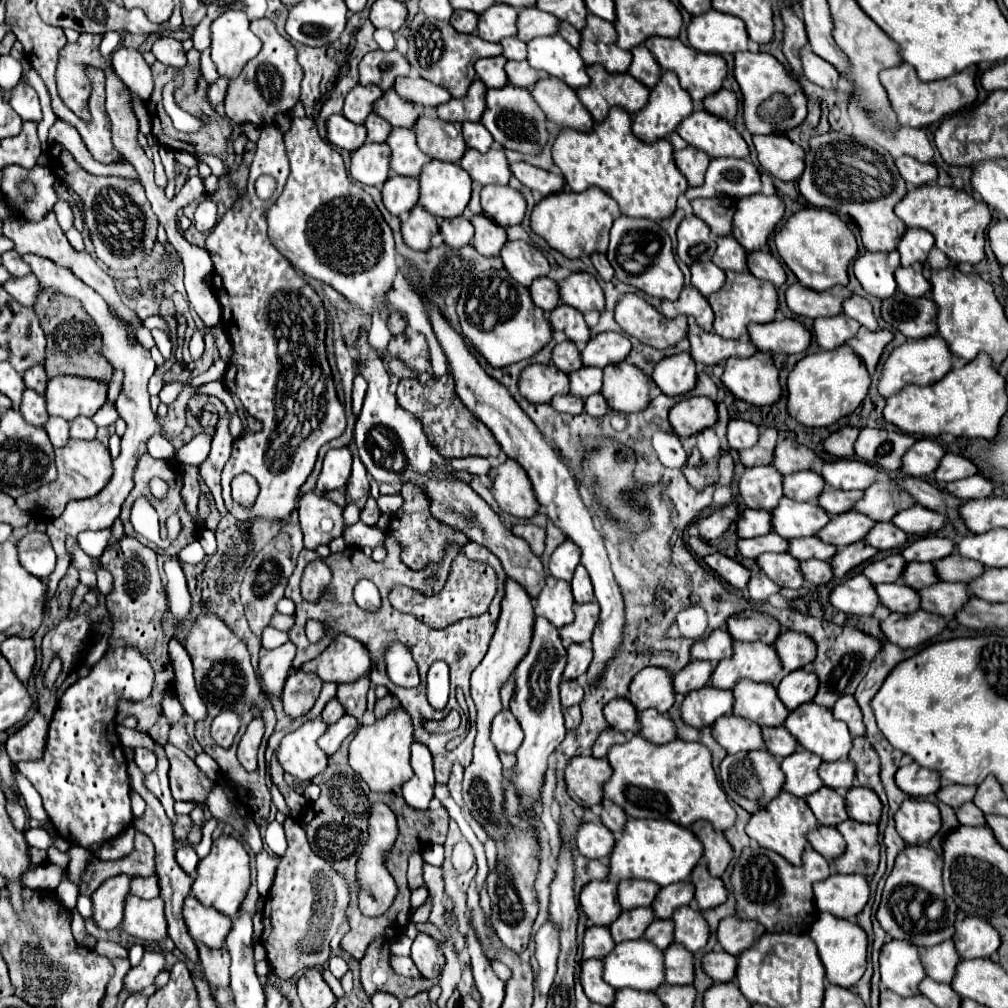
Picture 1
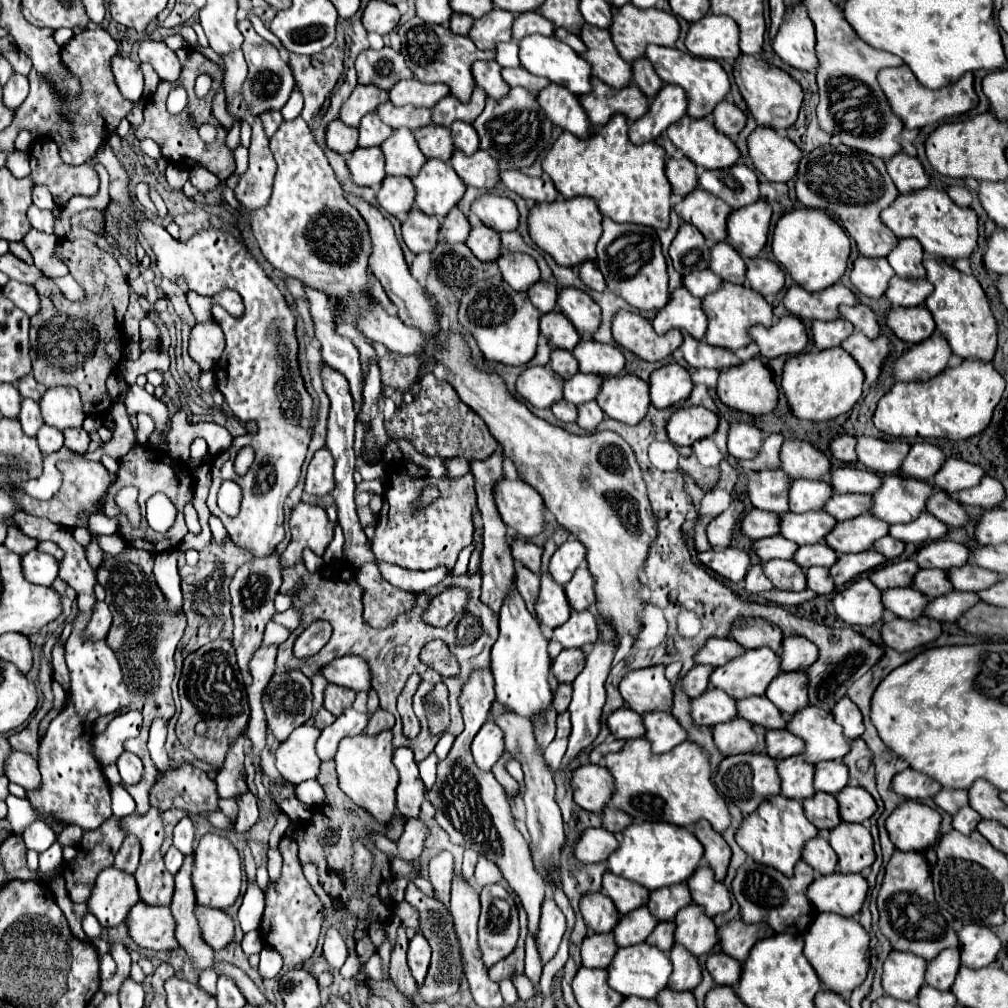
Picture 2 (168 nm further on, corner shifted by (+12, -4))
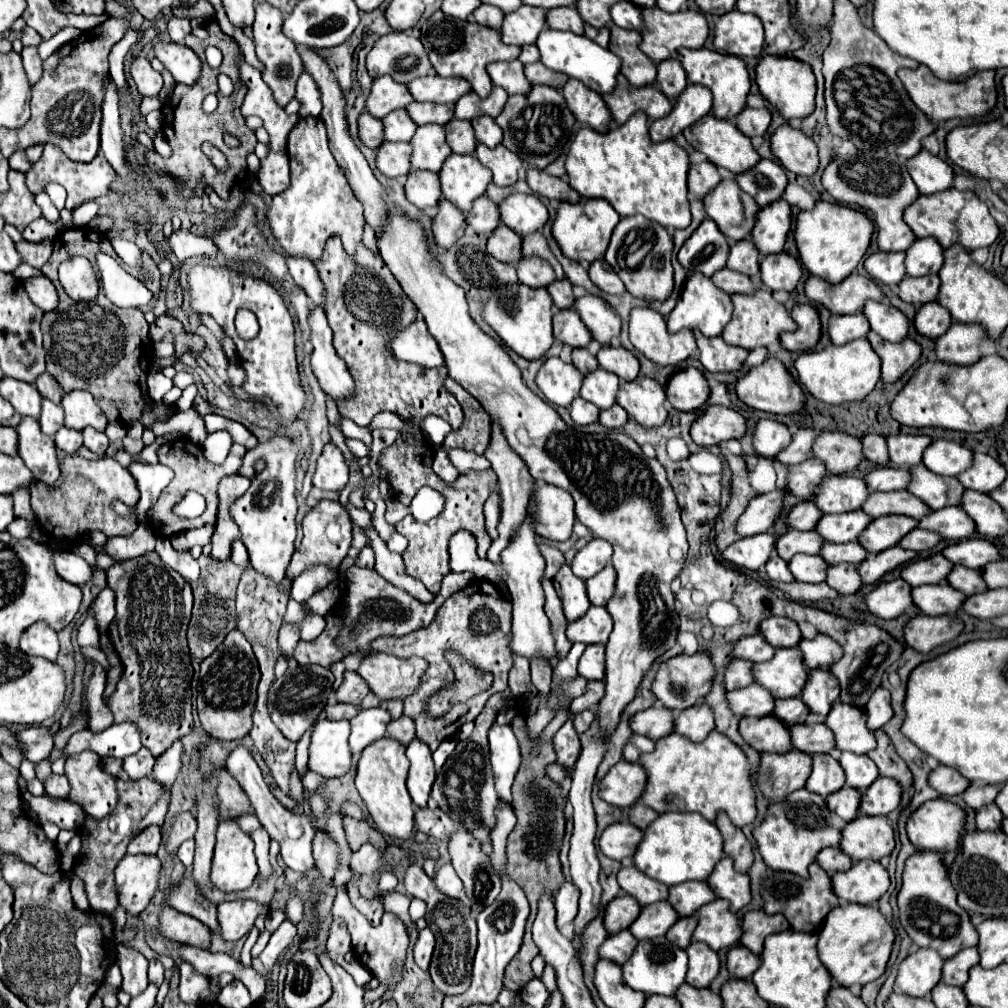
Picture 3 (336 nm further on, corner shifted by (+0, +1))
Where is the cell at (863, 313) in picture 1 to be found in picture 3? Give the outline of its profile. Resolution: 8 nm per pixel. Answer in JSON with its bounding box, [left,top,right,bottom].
[862,300,908,342]

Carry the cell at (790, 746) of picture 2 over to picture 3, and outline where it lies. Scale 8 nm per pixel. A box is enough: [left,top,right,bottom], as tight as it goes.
[790,724,834,754]

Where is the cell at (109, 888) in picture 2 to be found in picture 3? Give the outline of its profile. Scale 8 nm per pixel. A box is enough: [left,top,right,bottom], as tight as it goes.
[116,854,160,916]

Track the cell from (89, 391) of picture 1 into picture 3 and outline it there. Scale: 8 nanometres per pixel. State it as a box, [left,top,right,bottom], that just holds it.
[62,390,106,430]

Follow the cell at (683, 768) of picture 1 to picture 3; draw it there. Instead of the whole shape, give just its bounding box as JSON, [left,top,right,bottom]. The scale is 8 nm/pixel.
[640,730,756,826]

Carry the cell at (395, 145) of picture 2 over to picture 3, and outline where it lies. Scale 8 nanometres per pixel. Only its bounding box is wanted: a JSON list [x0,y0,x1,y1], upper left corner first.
[410,124,452,172]

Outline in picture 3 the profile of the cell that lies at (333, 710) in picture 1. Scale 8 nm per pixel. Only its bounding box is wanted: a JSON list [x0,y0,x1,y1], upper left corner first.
[324,702,358,720]

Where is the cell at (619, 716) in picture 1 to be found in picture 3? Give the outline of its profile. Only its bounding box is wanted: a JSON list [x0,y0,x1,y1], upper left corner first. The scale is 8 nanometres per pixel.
[630,706,672,740]

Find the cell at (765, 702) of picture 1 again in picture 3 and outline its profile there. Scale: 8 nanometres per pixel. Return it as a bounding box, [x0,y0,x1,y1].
[774,698,808,726]

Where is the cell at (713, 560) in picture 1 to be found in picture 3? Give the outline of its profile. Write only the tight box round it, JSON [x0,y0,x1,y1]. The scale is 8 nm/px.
[722,532,776,570]

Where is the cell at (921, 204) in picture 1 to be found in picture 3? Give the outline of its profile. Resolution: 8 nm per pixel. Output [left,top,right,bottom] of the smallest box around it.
[904,188,1000,252]

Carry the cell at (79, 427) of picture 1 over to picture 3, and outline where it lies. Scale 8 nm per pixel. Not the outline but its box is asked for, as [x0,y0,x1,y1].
[82,426,110,456]

